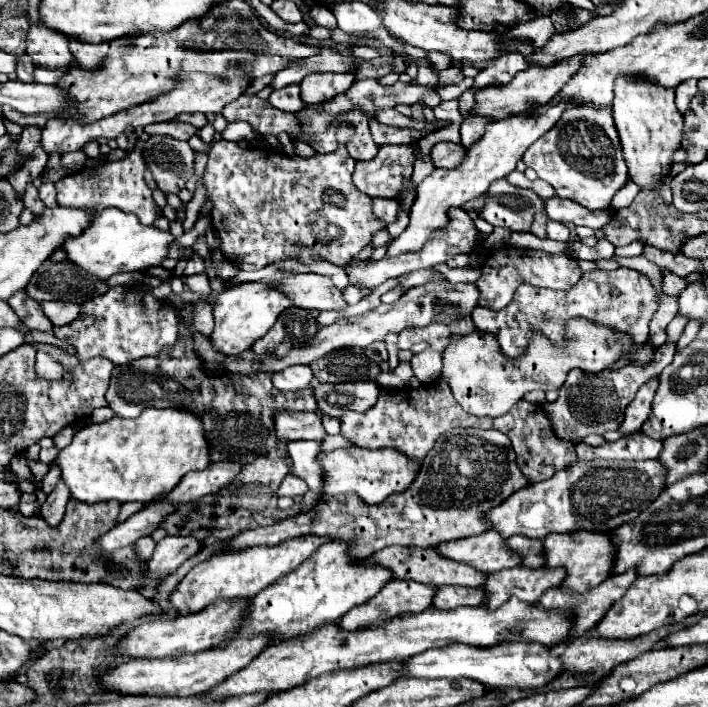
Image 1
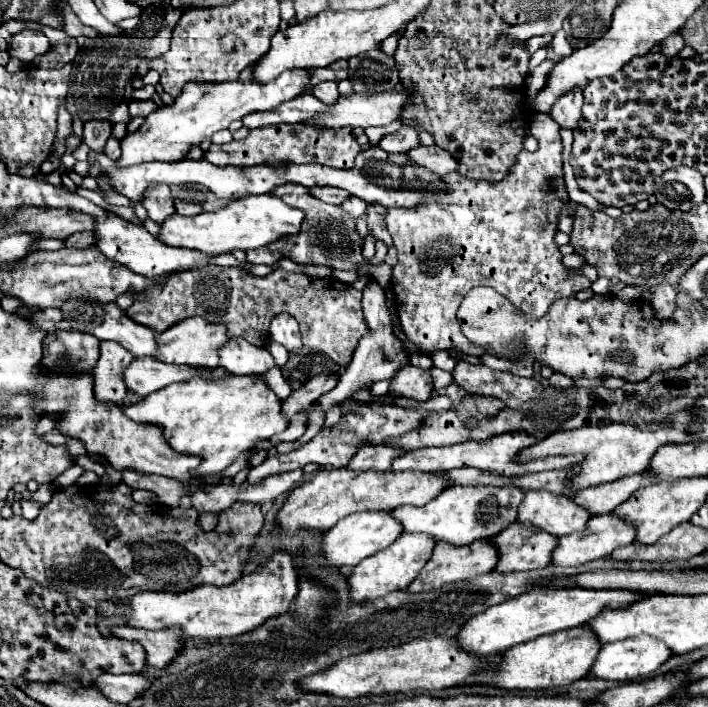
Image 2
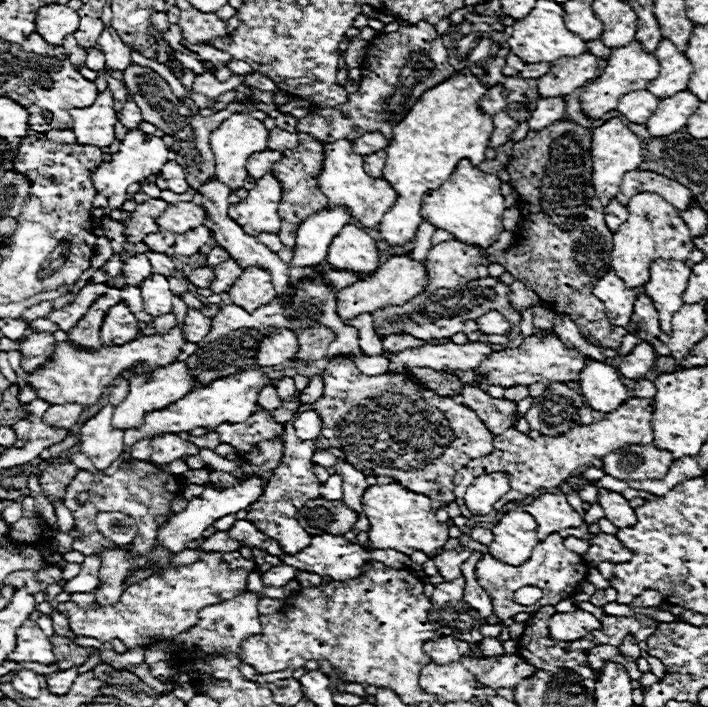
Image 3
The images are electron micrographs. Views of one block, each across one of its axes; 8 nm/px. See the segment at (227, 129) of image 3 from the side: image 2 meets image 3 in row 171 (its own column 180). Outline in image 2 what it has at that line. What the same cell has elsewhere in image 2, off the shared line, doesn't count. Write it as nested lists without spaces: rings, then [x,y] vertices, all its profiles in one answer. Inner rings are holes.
[[[264,194],[264,196],[248,196],[242,200],[234,200],[218,212],[202,212],[196,216],[172,214],[160,224],[158,238],[170,246],[194,248],[208,254],[226,254],[236,248],[240,250],[262,248],[278,240],[280,236],[296,234],[300,230],[302,220],[304,220],[302,210],[284,204],[280,198]]]

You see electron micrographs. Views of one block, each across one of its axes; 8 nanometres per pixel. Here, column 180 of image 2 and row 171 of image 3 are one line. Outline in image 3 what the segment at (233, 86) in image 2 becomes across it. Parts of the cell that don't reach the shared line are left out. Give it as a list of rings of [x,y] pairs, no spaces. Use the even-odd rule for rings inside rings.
[[[134,128],[124,136],[120,144],[120,152],[112,154],[108,162],[98,164],[98,168],[92,172],[92,184],[98,194],[104,194],[108,198],[110,208],[122,208],[126,188],[134,182],[140,182],[142,178],[148,178],[150,174],[160,174],[162,166],[168,162],[166,156],[168,156],[168,148],[162,142],[162,138],[144,134],[140,128]]]

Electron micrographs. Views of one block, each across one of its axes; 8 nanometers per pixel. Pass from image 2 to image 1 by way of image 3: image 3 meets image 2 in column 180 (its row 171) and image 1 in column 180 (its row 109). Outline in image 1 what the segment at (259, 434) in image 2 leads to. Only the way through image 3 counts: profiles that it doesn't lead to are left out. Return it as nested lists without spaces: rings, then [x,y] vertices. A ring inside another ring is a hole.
[[[150,408],[132,420],[114,416],[108,422],[84,426],[74,434],[72,444],[58,452],[54,464],[60,468],[62,480],[74,500],[146,504],[154,496],[170,492],[184,474],[204,470],[210,460],[202,424],[194,414],[172,408]]]

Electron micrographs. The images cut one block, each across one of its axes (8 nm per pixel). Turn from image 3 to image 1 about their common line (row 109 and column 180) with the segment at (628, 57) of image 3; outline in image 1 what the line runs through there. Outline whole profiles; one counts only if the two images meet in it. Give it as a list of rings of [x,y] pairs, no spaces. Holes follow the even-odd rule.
[[[294,538],[280,546],[256,546],[252,550],[242,552],[218,552],[212,554],[208,560],[194,566],[186,578],[174,588],[170,594],[170,604],[180,616],[202,612],[206,606],[210,606],[214,600],[226,600],[226,598],[244,598],[250,600],[260,590],[272,586],[292,570],[296,570],[316,548],[320,548],[328,538]]]

